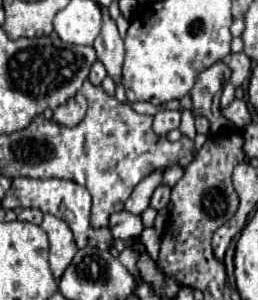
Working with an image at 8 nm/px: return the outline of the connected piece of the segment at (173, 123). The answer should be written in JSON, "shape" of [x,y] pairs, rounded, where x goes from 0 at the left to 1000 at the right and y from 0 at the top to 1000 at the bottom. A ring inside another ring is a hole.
{"shape":[[[632,363],[632,370],[616,370],[593,390],[593,437],[609,450],[647,450],[663,430],[686,430],[694,423],[694,397],[702,397],[702,377],[694,370]]]}

